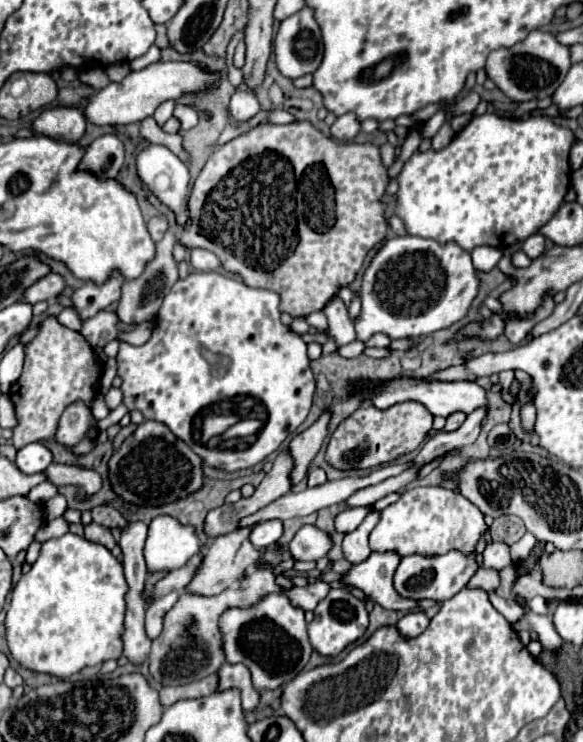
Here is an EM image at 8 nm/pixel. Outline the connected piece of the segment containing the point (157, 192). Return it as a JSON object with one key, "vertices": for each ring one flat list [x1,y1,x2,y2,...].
{"vertices":[[149,144,143,152,137,156,137,172,149,192,161,200,163,206,167,206,175,214,175,222,183,228,189,222,189,170,187,166,165,146]]}

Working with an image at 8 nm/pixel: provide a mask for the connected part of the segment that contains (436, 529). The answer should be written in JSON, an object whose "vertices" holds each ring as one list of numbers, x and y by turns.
{"vertices":[[413,488,403,492,403,496,381,510,381,520,369,534,369,546,375,552,395,550,401,556,423,554,435,556,445,554,453,548,461,548,463,552,471,552,477,546,479,536,485,532,485,520,477,506,465,500,461,494,441,488]]}

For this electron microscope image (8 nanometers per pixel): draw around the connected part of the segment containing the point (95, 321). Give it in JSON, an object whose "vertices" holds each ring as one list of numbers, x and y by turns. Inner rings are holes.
{"vertices":[[101,310,101,312,97,312,97,316,85,320,85,324,79,332,89,340,89,344,93,344,93,348,101,350,107,342,111,342,119,336,117,324,119,324,117,312]]}

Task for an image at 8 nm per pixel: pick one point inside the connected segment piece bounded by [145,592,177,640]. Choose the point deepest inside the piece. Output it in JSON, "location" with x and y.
{"location":[154,618]}

